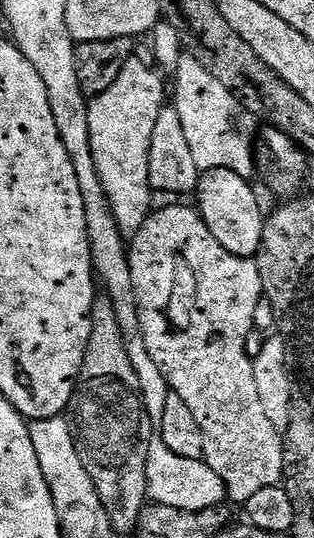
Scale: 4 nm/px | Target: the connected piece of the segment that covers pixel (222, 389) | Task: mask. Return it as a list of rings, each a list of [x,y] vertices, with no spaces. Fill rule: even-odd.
[[[193,206],[162,207],[151,210],[150,216],[137,234],[132,237],[128,250],[130,268],[132,269],[132,285],[136,285],[136,305],[140,313],[140,329],[144,337],[144,345],[148,345],[148,353],[152,353],[152,361],[164,373],[166,384],[171,392],[178,394],[185,405],[188,405],[203,434],[204,461],[224,481],[226,493],[231,504],[244,505],[248,497],[260,493],[260,489],[279,486],[283,482],[286,462],[282,456],[284,439],[280,432],[268,421],[268,413],[264,413],[264,405],[260,405],[260,396],[256,389],[254,361],[251,352],[246,352],[246,342],[250,339],[250,331],[255,330],[254,319],[258,315],[258,302],[264,298],[262,278],[258,272],[258,264],[253,258],[233,256],[224,249],[216,237],[208,229],[208,225]],[[168,249],[182,251],[188,261],[194,265],[194,279],[200,287],[202,311],[190,321],[194,325],[192,335],[182,335],[182,329],[166,329],[162,317],[154,311],[144,309],[144,287],[154,285],[154,281],[168,279]],[[204,291],[210,291],[210,309],[204,307]]]

